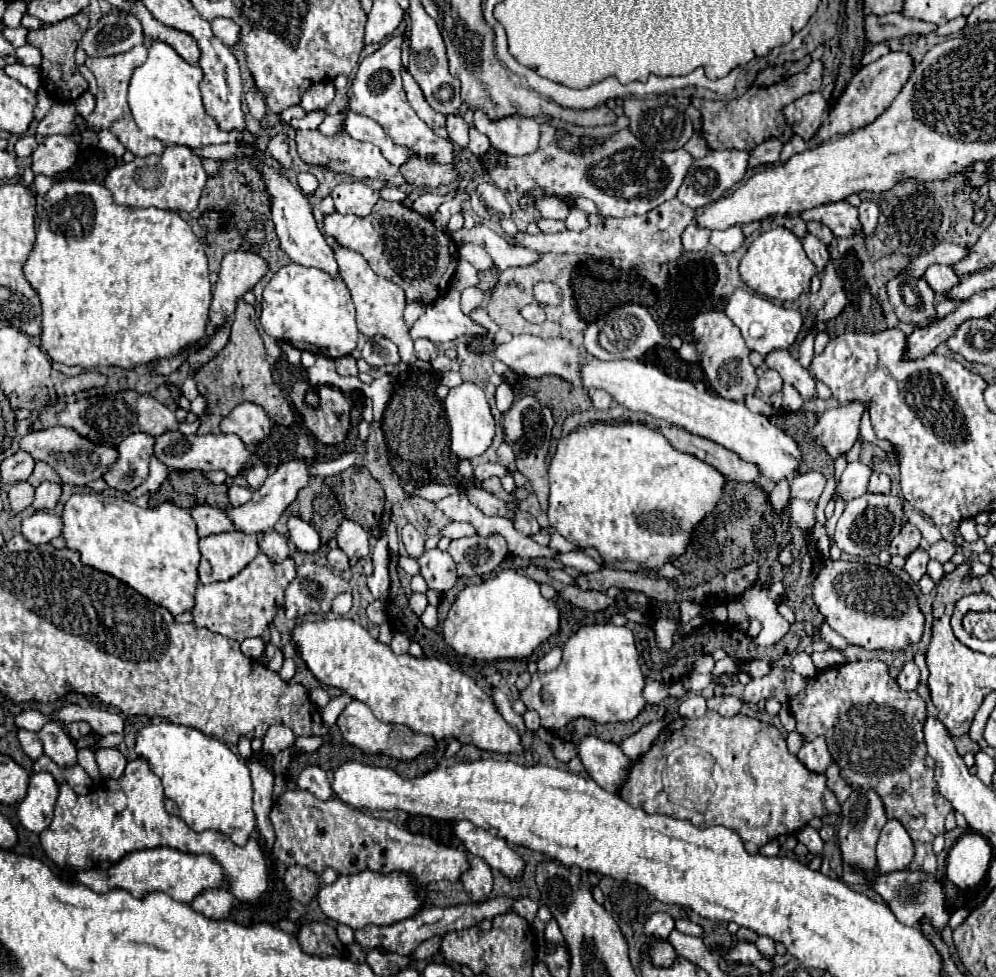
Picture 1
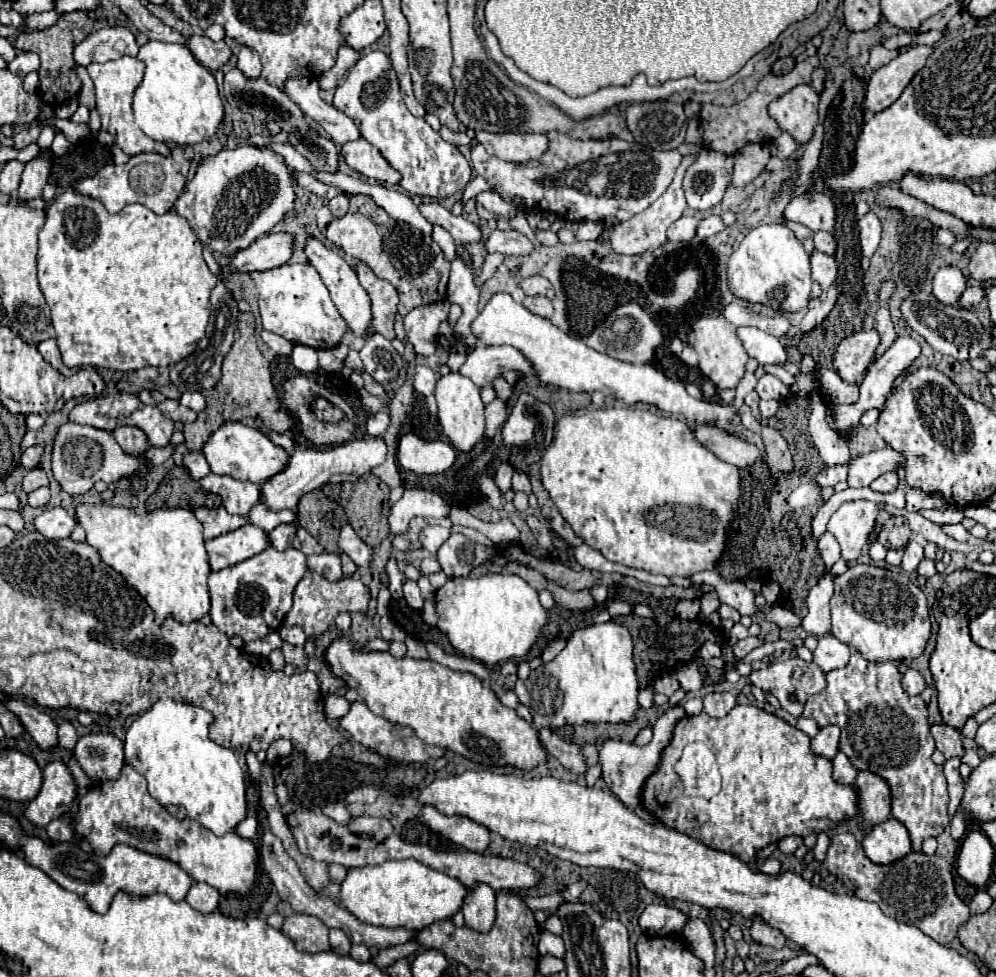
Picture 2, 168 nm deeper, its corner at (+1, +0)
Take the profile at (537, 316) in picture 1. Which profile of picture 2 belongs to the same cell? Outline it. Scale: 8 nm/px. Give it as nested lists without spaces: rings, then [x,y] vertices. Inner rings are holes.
[[[526,296],[524,306],[530,312],[534,312],[538,316],[544,316],[544,318],[552,318],[552,314],[554,314],[554,306],[552,306],[550,298],[546,298],[546,296]]]

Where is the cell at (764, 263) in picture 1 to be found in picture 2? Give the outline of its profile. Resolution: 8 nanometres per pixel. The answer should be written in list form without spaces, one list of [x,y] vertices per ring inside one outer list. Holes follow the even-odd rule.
[[[766,224],[750,230],[728,260],[730,292],[750,304],[764,304],[778,312],[800,312],[810,300],[810,256],[786,224]]]

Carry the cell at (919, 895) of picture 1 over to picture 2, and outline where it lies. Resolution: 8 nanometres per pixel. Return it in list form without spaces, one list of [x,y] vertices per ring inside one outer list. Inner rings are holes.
[[[836,834],[830,842],[824,866],[838,878],[838,882],[844,884],[844,888],[850,888],[854,896],[860,900],[876,902],[886,916],[892,916],[904,924],[918,926],[924,934],[940,944],[950,944],[956,938],[958,928],[972,916],[968,904],[964,904],[956,894],[952,866],[944,856],[910,852],[904,858],[882,866],[870,862],[864,856],[862,844],[852,834]]]

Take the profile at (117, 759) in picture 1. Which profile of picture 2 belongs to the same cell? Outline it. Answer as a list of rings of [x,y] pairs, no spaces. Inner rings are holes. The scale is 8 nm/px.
[[[86,734],[74,746],[74,758],[86,776],[98,784],[116,780],[124,766],[124,746],[114,734]]]

